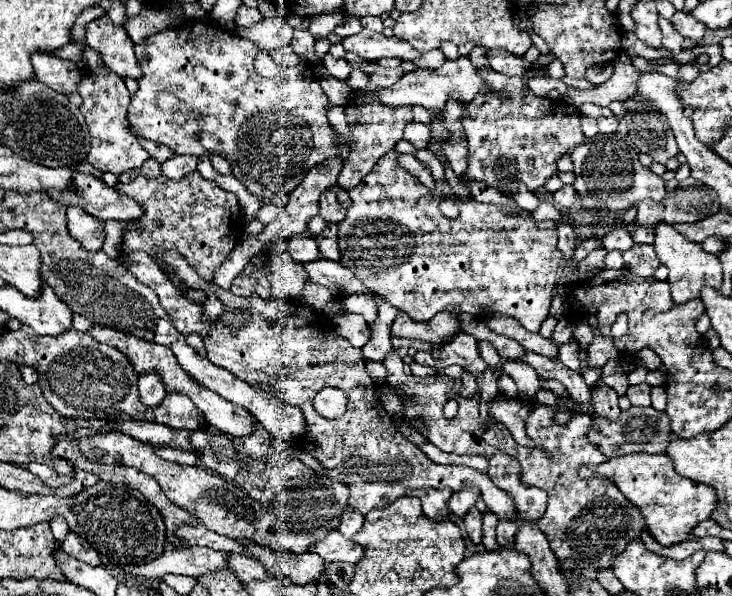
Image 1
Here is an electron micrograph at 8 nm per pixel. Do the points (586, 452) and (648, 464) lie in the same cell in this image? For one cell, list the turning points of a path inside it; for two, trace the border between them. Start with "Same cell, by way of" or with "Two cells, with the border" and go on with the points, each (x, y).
Two cells, with the border (608, 459), (608, 461), (602, 464), (581, 466), (579, 468), (579, 476), (583, 478), (605, 477), (614, 483), (621, 491), (621, 494), (630, 501)

